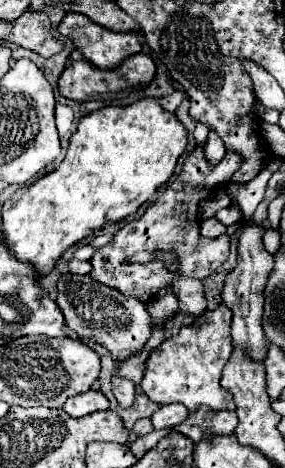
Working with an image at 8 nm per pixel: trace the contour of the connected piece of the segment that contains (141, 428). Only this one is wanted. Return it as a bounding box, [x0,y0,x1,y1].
[129,418,153,442]

